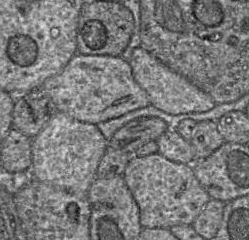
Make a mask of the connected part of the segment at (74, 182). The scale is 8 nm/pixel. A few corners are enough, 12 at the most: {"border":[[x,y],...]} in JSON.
{"border":[[56,111],[32,140],[31,177],[88,195],[108,140]]}

